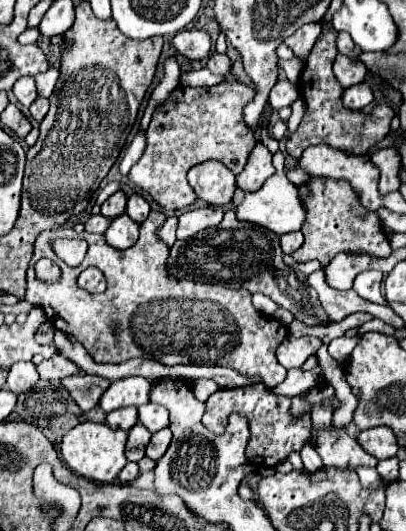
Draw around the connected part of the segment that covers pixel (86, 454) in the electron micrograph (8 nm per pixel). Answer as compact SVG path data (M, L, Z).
M84 421L84 423L78 423L72 431L68 431L62 437L60 453L66 461L66 465L74 473L78 473L90 481L96 481L96 483L112 483L118 477L120 469L128 463L124 457L126 437L128 437L126 431L114 431L106 423Z

